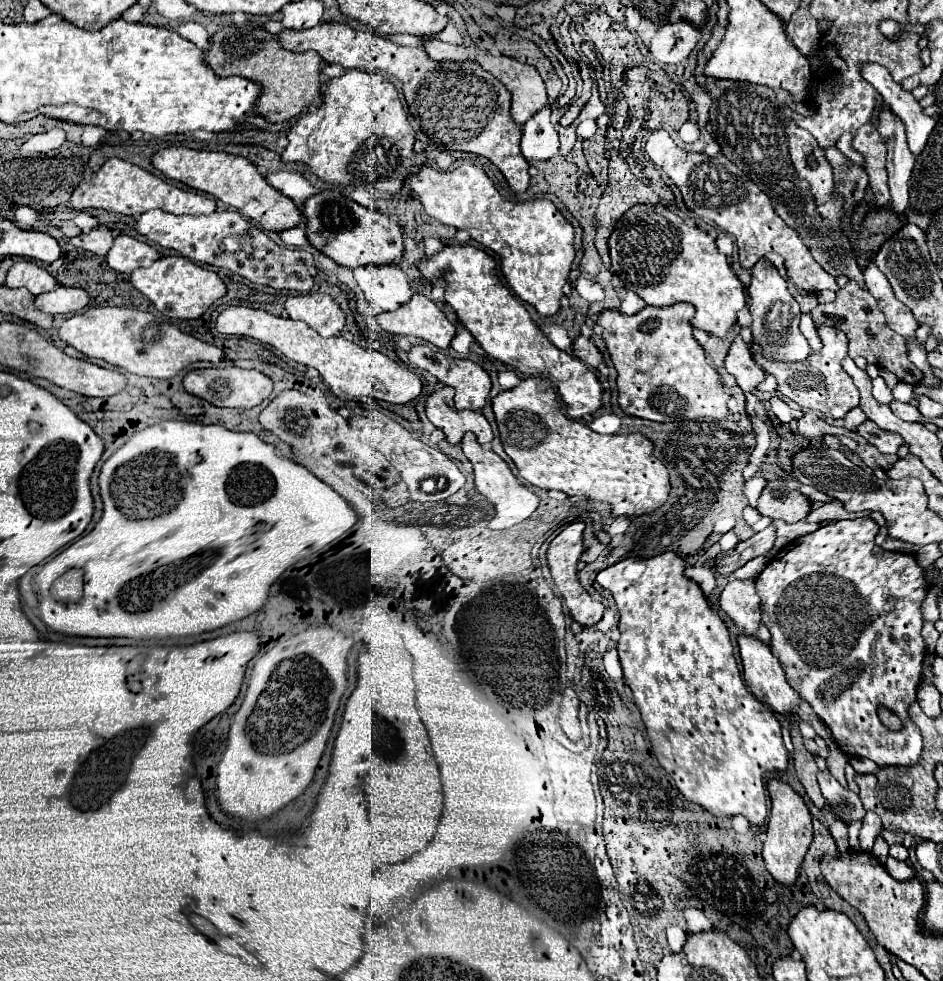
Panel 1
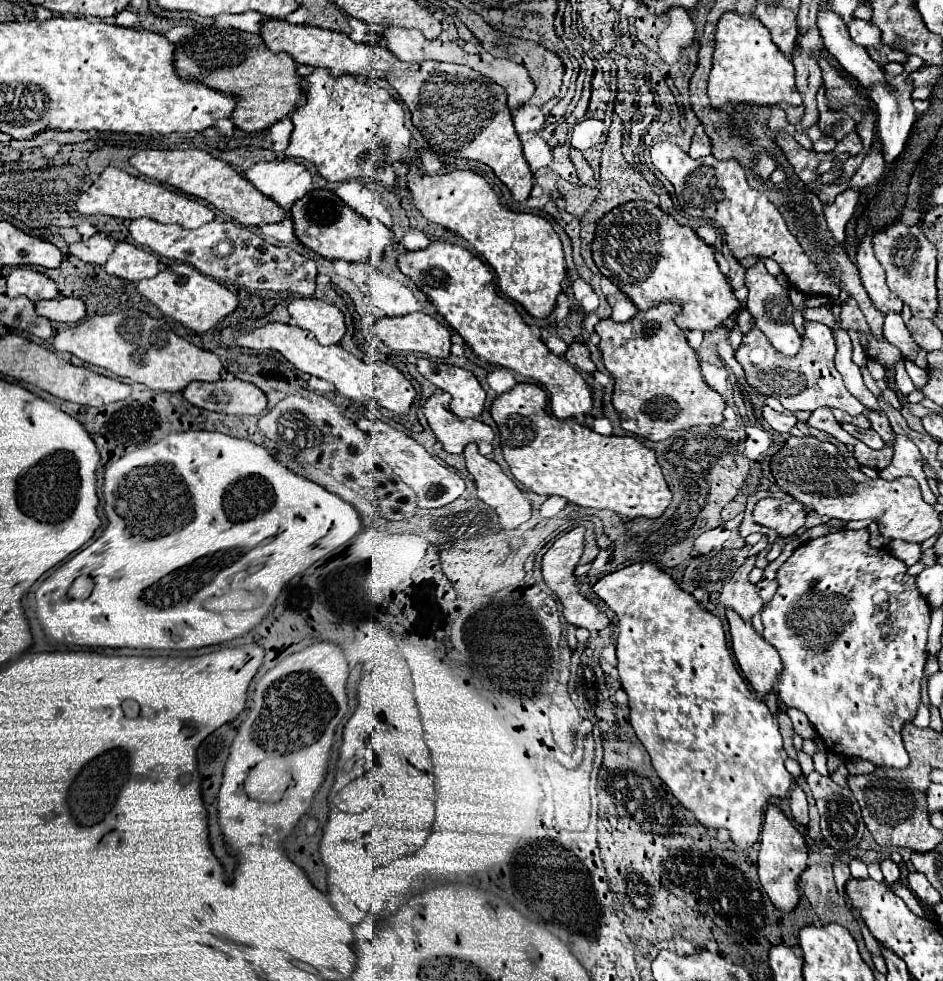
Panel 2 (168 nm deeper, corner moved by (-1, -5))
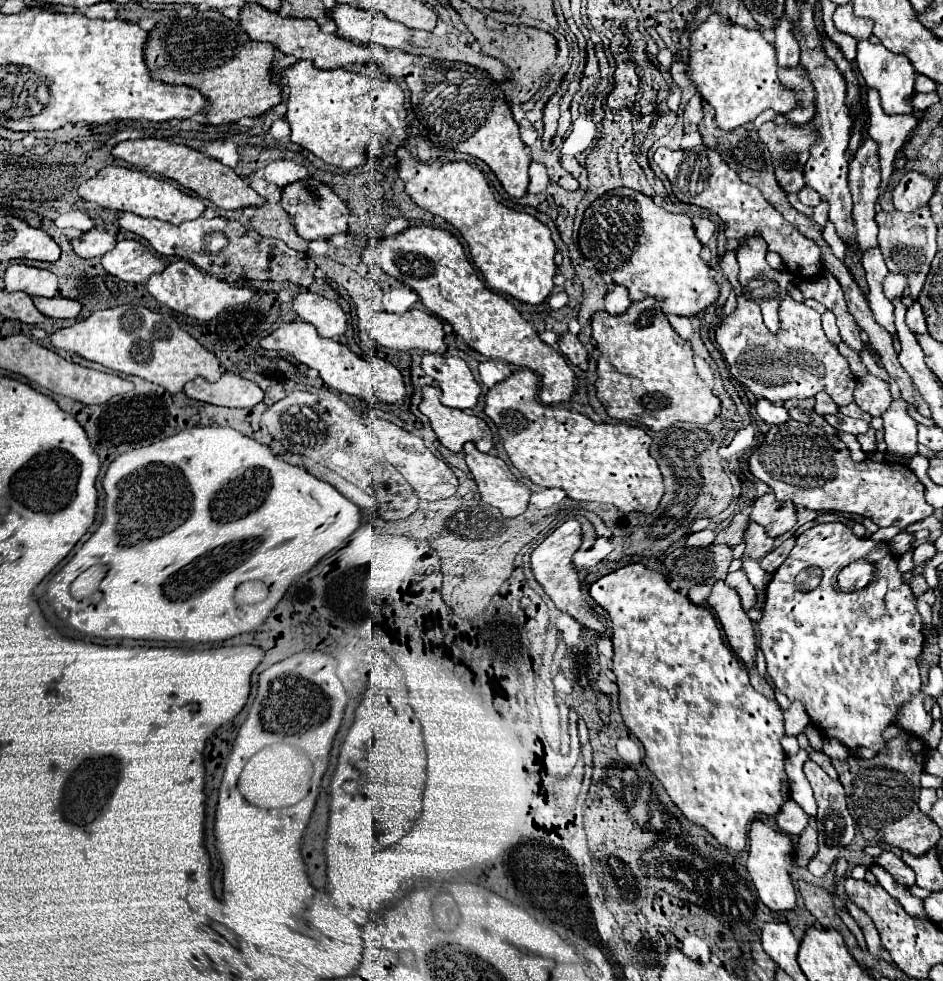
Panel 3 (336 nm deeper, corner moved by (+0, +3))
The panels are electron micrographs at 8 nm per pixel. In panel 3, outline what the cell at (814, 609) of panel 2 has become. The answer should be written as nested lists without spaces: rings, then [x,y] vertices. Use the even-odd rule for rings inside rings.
[[[832,522],[832,524],[818,524],[806,532],[802,532],[798,538],[796,538],[796,546],[792,548],[792,552],[788,554],[788,558],[782,562],[782,566],[774,572],[768,588],[766,588],[766,604],[764,604],[764,616],[758,624],[758,630],[760,630],[760,646],[764,648],[764,656],[766,656],[766,670],[768,670],[768,676],[772,678],[774,686],[784,692],[792,702],[798,700],[804,704],[812,724],[828,738],[836,738],[838,742],[842,742],[846,748],[858,748],[858,746],[866,746],[866,748],[872,748],[876,752],[880,752],[886,742],[882,740],[882,730],[888,728],[898,712],[898,708],[908,702],[914,692],[920,688],[920,674],[918,674],[918,656],[922,652],[922,644],[924,644],[924,634],[922,634],[922,620],[920,620],[920,614],[916,610],[916,602],[914,602],[914,596],[912,596],[912,590],[908,588],[908,584],[904,582],[902,578],[902,572],[898,570],[898,564],[896,564],[896,556],[890,552],[890,546],[886,542],[874,542],[872,538],[858,538],[852,534],[852,530],[840,522]],[[856,560],[866,560],[870,564],[874,564],[874,580],[858,590],[858,592],[852,592],[852,594],[844,594],[840,592],[838,584],[836,584],[836,576],[838,572],[856,562]]]

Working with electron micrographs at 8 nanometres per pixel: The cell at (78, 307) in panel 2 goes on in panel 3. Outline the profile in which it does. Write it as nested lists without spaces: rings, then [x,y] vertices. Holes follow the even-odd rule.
[[[62,296],[34,298],[34,306],[48,318],[78,318],[80,314],[80,304]]]

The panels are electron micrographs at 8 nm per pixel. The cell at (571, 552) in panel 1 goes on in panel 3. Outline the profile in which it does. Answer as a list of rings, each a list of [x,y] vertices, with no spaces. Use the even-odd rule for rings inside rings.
[[[568,520],[562,526],[558,526],[530,556],[530,566],[532,566],[532,574],[536,578],[536,582],[544,588],[544,592],[550,596],[550,600],[554,602],[554,606],[560,612],[570,614],[576,622],[580,622],[584,628],[594,630],[598,634],[602,634],[606,630],[606,618],[604,614],[598,616],[594,612],[594,608],[588,604],[588,600],[584,600],[582,594],[582,586],[576,574],[576,568],[572,564],[572,554],[580,548],[582,542],[582,532],[580,532],[580,524],[576,520]]]

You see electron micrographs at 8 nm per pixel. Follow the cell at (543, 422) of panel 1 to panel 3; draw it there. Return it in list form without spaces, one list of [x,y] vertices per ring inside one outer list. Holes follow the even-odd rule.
[[[516,370],[510,378],[488,390],[484,414],[496,424],[512,464],[536,486],[562,488],[572,500],[604,502],[616,506],[620,512],[654,512],[658,508],[658,502],[664,494],[662,474],[656,460],[652,460],[648,454],[652,438],[640,426],[628,426],[624,422],[598,424],[562,406],[542,404],[538,400],[538,378],[530,370]]]

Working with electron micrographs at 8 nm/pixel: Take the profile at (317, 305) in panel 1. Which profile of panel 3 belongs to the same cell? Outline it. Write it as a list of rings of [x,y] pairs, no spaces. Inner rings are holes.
[[[302,292],[294,298],[294,310],[304,322],[314,324],[322,338],[338,338],[346,330],[346,316],[340,304],[324,296]]]

